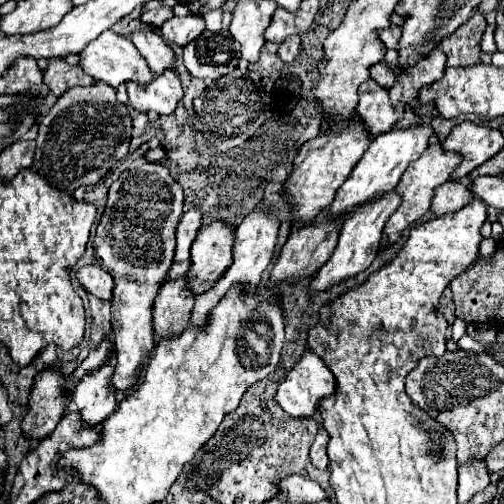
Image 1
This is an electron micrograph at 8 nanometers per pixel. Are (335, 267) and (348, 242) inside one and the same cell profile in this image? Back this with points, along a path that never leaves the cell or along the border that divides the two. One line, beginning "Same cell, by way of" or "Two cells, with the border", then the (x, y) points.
Same cell, by way of (344, 257)

